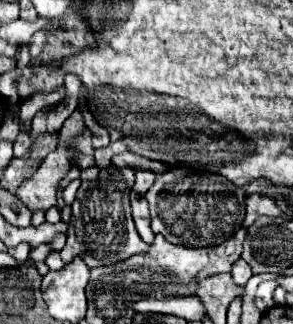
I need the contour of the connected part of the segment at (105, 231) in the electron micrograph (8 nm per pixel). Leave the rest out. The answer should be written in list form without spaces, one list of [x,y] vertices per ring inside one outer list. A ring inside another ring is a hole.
[[[106,170],[100,172],[94,180],[84,182],[78,188],[76,200],[72,204],[72,218],[70,230],[66,236],[66,246],[62,248],[60,256],[64,262],[80,256],[90,268],[116,264],[124,258],[134,254],[146,254],[148,244],[138,236],[132,214],[130,214],[130,190],[134,186],[134,172],[132,170]]]

